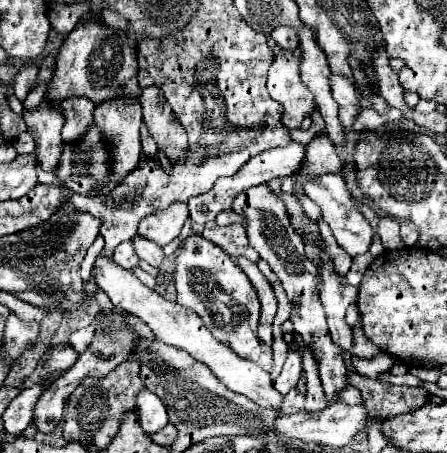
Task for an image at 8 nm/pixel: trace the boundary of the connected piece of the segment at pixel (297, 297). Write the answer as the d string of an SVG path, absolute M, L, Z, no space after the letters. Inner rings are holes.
M267 184L253 186L249 190L243 190L231 204L231 210L239 210L241 216L247 218L247 238L251 246L257 250L257 254L271 266L271 270L277 274L281 286L285 288L289 300L297 306L297 310L291 314L291 320L295 324L295 332L303 338L307 346L313 348L317 356L317 366L319 366L319 376L323 382L323 390L329 402L337 400L337 394L345 388L345 360L343 360L343 350L333 344L329 330L327 330L327 320L323 314L323 306L319 300L319 294L315 290L319 282L319 272L311 260L305 256L305 246L299 234L293 230L287 210L281 202L281 198L271 192Z

